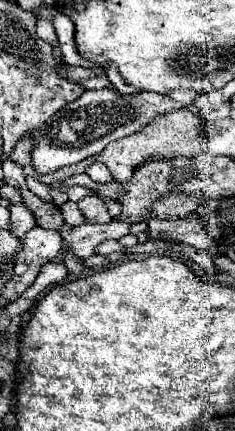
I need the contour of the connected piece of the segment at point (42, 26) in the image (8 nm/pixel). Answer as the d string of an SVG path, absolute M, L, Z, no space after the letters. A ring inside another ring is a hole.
M39 20L37 22L37 36L43 38L45 42L53 44L55 46L55 56L61 58L61 48L59 48L59 42L57 42L57 34L53 30L53 24L49 20Z

